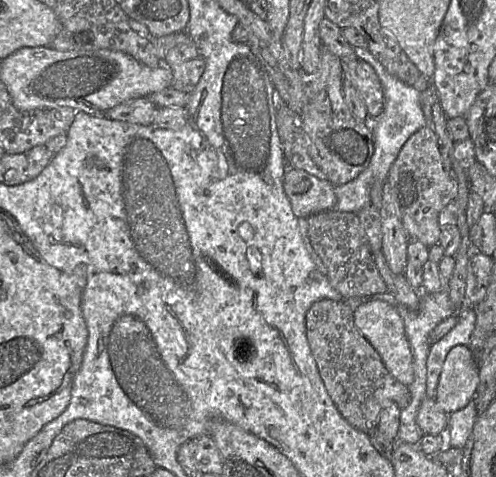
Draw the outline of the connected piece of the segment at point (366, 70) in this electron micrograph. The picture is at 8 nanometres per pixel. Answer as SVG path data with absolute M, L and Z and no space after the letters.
M357 58L343 64L343 78L359 92L371 117L378 117L384 110L384 93L374 68Z

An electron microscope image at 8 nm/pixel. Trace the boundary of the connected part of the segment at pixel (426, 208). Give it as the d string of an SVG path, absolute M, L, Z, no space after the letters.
M430 125L416 131L405 142L390 168L386 183L399 207L408 239L421 242L428 248L439 243L442 231L439 214L456 199L457 182L444 168L438 136Z

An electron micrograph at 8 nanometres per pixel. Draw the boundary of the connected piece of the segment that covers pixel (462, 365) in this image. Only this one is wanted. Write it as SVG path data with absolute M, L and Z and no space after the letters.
M455 346L444 361L434 401L444 413L454 413L472 401L479 382L478 362L469 346Z

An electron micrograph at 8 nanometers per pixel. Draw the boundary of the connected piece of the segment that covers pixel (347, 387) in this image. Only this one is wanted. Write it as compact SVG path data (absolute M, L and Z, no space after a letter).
M322 299L307 311L306 336L325 388L343 418L355 429L371 433L381 412L395 404L401 410L410 402L408 387L386 369L379 354L360 333L351 308L343 301Z

